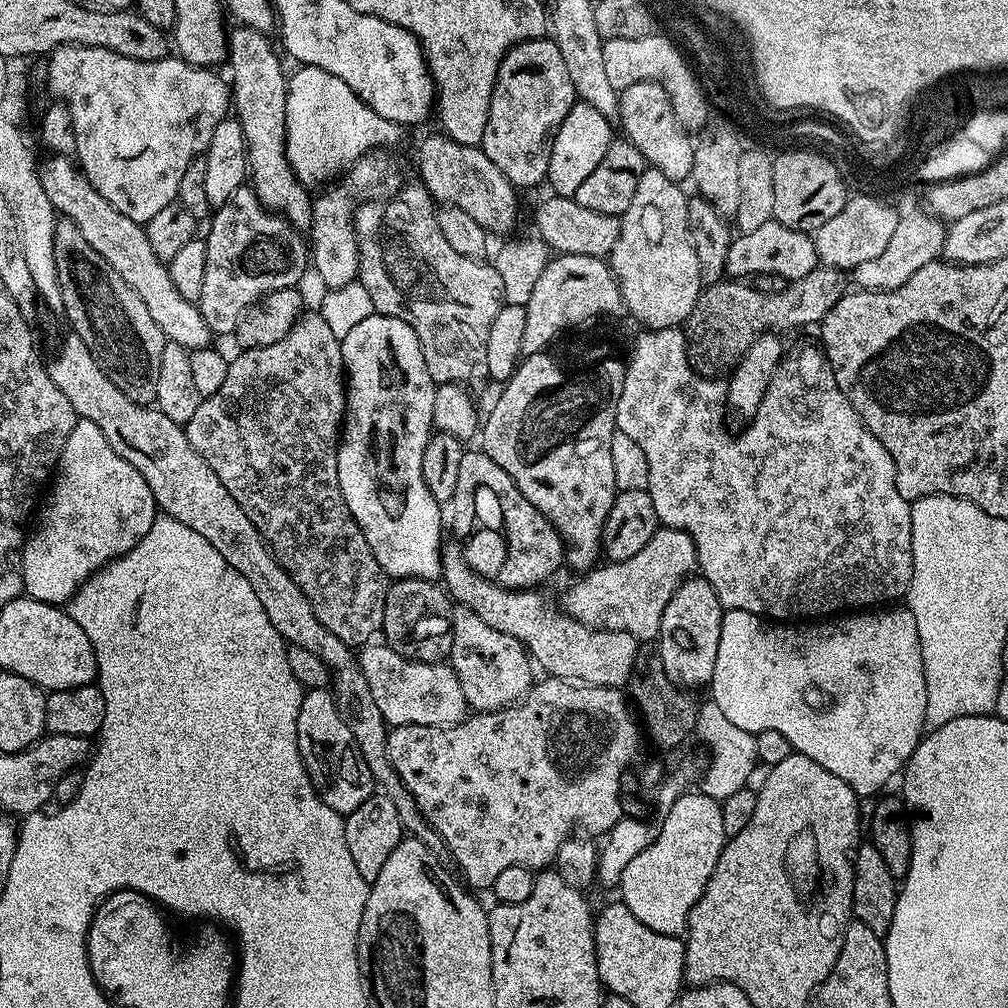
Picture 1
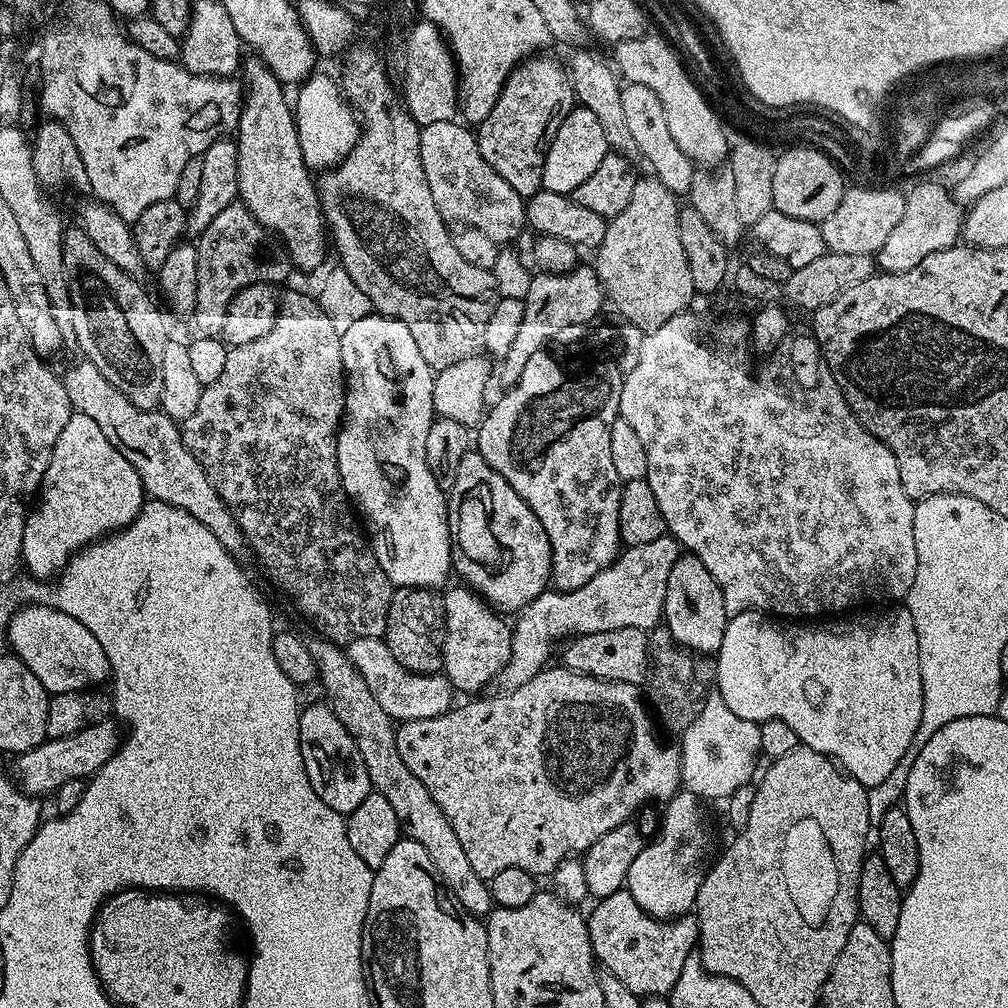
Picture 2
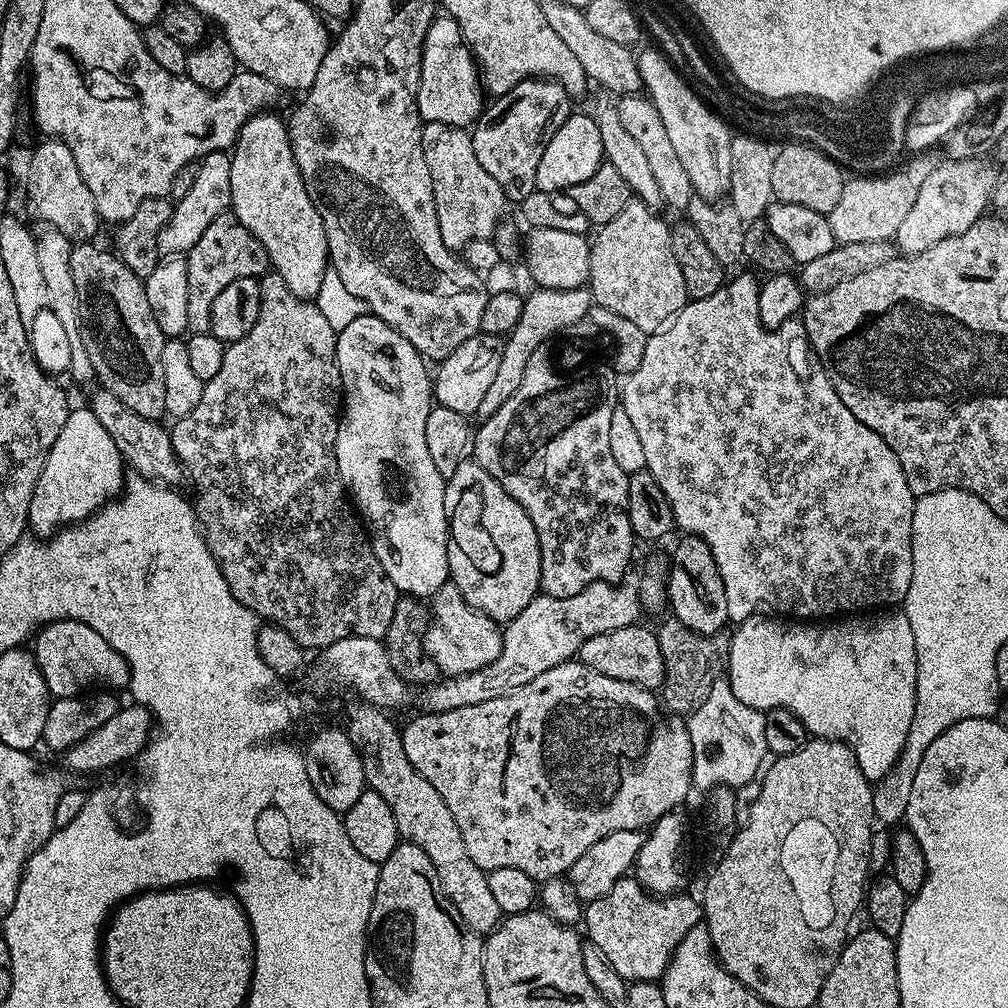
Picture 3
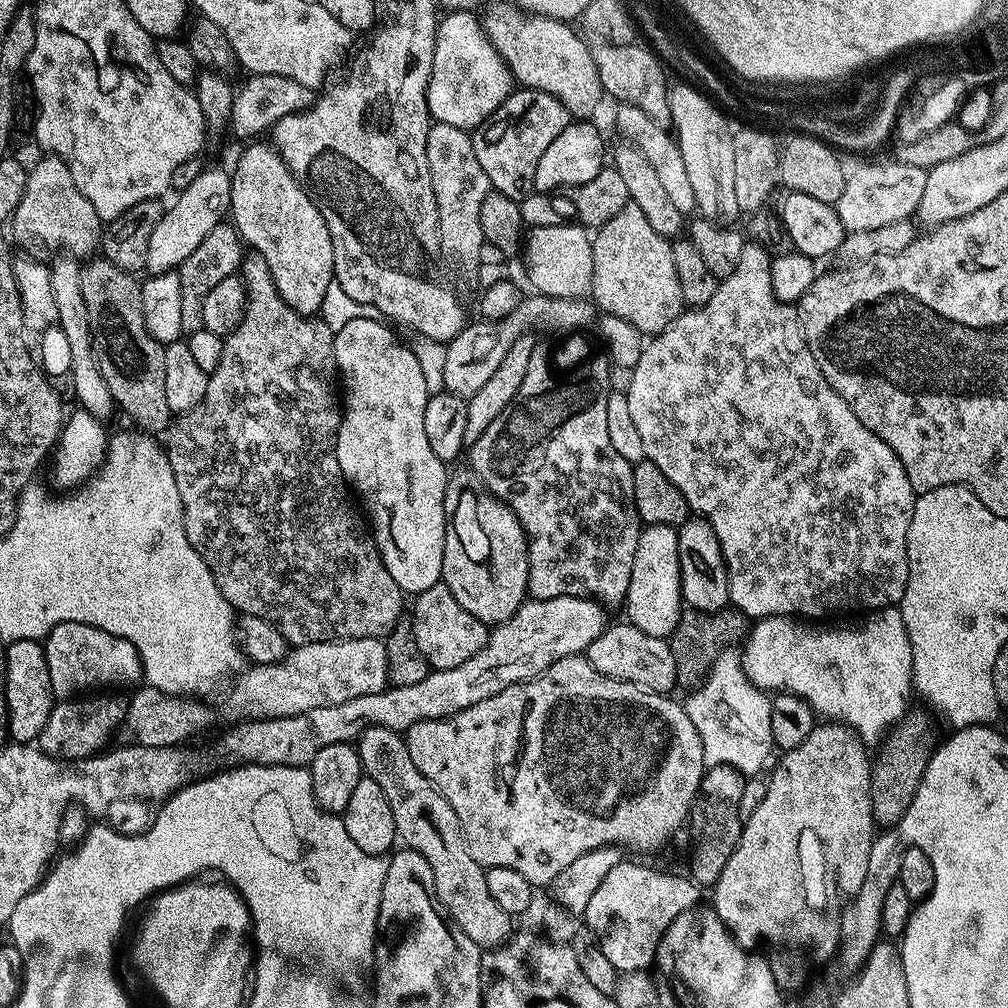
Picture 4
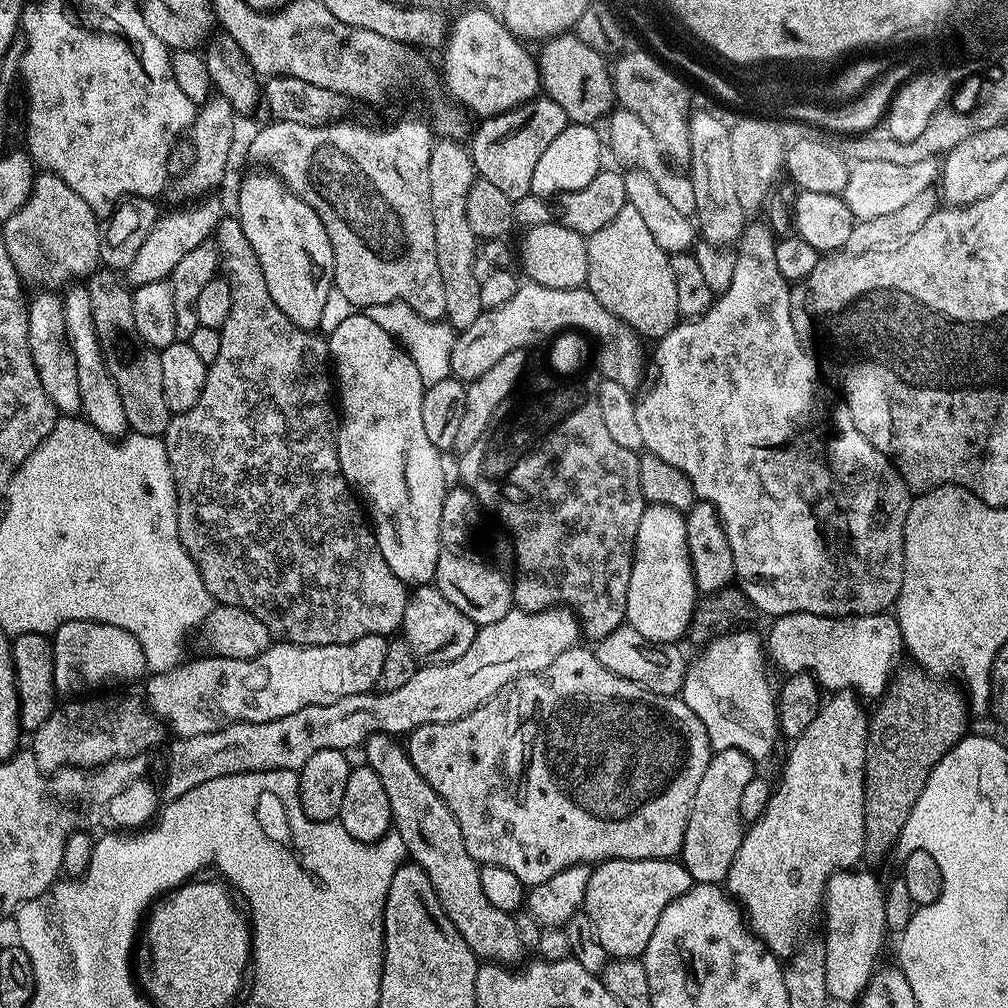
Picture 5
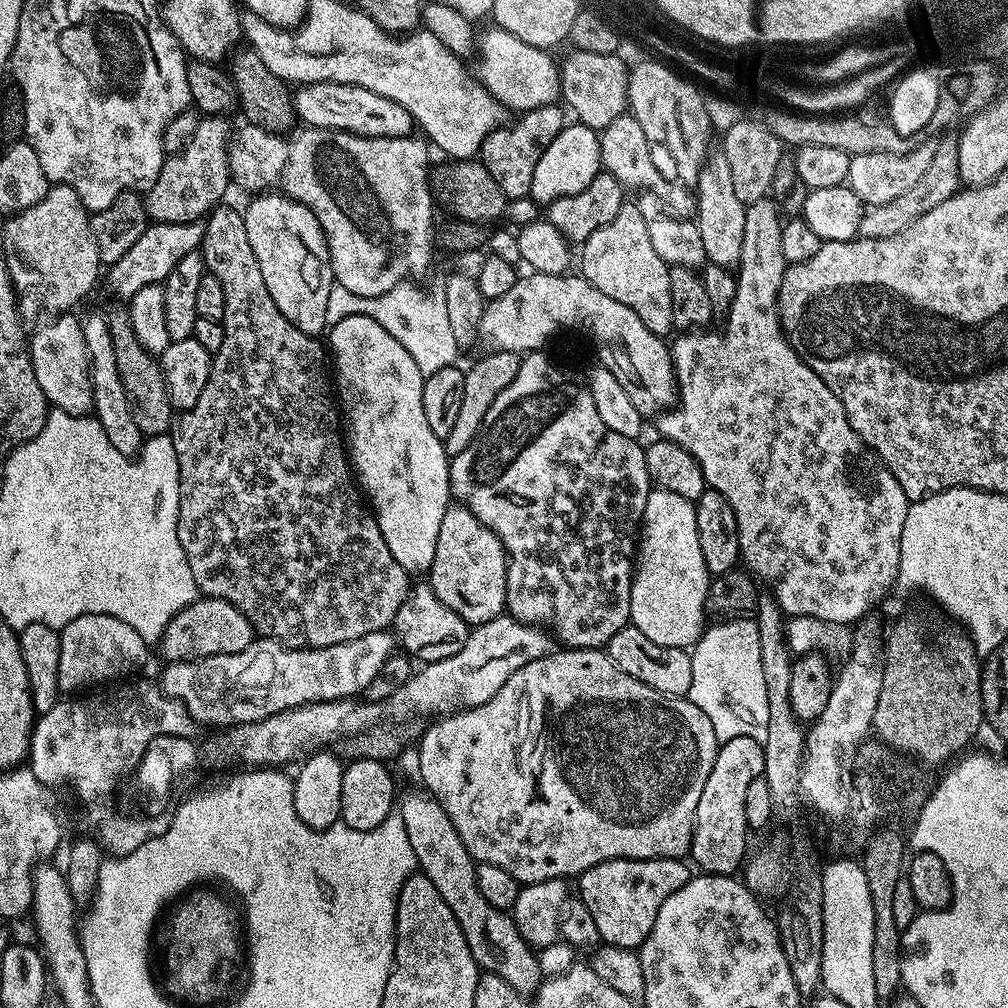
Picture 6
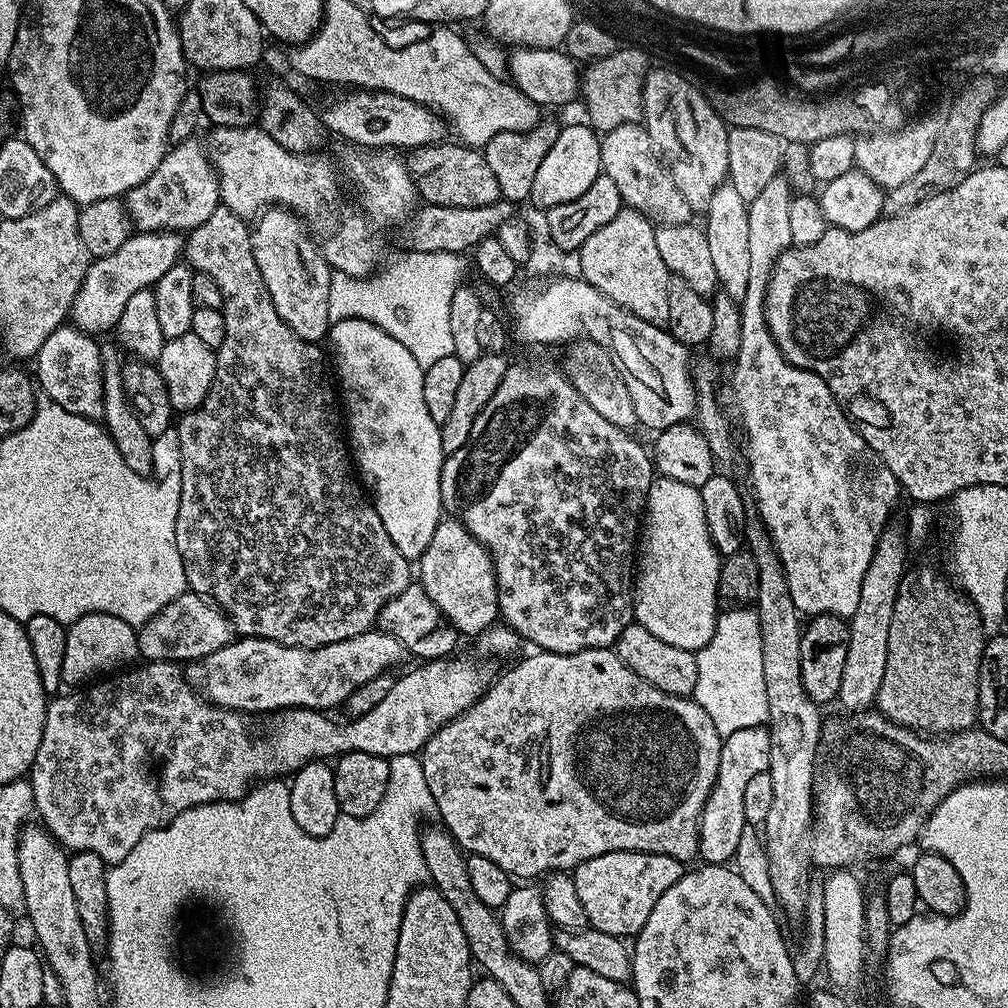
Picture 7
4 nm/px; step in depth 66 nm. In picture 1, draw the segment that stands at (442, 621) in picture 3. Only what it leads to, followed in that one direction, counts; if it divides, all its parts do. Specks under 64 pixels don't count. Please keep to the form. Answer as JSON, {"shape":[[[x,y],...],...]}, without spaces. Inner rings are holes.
{"shape":[[[461,607],[452,618],[452,651],[450,666],[462,686],[462,694],[468,700],[469,709],[476,712],[496,712],[500,708],[509,707],[521,700],[532,691],[534,677],[532,677],[533,661],[528,649],[510,634],[502,634],[502,630],[494,630],[494,626],[486,626],[478,614],[470,609]]]}

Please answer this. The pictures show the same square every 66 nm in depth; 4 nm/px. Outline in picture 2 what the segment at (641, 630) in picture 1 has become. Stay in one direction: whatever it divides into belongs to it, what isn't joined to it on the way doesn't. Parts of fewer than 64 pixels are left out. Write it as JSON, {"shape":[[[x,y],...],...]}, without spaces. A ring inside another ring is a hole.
{"shape":[[[671,534],[654,538],[646,546],[625,547],[612,567],[594,574],[586,586],[569,592],[545,590],[525,608],[520,609],[512,628],[512,649],[498,684],[504,692],[513,692],[530,678],[543,672],[552,656],[556,640],[567,641],[573,636],[598,634],[623,628],[651,630],[661,623],[666,598],[666,582],[670,570],[682,555],[682,545]]]}

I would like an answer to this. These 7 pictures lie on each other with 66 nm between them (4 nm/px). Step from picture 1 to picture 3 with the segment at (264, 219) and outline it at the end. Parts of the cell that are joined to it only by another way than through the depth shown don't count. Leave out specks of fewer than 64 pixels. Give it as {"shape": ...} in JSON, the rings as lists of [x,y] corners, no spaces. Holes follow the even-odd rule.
{"shape":[[[231,210],[218,214],[210,226],[206,226],[206,231],[202,233],[202,238],[194,242],[192,249],[186,254],[188,266],[186,268],[186,278],[189,283],[189,300],[187,305],[188,332],[207,332],[210,326],[210,309],[214,306],[214,298],[230,286],[238,278],[247,276],[261,277],[269,271],[270,263],[266,250],[250,230]]]}

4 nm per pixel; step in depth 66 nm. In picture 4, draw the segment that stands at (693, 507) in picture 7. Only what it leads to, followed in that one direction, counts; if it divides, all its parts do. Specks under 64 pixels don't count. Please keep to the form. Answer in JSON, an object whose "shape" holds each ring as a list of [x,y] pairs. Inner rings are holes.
{"shape":[[[650,524],[641,531],[638,550],[634,554],[634,570],[630,570],[627,619],[638,630],[651,636],[671,637],[682,615],[680,595],[680,559],[677,529],[670,524]]]}

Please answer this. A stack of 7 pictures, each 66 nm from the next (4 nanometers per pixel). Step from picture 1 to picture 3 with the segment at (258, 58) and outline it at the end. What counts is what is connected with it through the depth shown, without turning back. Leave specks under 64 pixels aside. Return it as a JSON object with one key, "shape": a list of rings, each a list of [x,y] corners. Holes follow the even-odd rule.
{"shape":[[[272,110],[257,112],[242,126],[236,143],[230,149],[230,198],[231,212],[236,215],[238,222],[262,242],[268,255],[271,271],[277,272],[286,282],[286,286],[298,298],[315,301],[318,290],[322,286],[322,278],[329,271],[328,243],[326,242],[326,226],[322,222],[322,214],[310,202],[310,194],[304,185],[302,174],[298,170],[298,162],[294,158],[294,150],[290,142],[288,125],[285,117],[275,116]]]}

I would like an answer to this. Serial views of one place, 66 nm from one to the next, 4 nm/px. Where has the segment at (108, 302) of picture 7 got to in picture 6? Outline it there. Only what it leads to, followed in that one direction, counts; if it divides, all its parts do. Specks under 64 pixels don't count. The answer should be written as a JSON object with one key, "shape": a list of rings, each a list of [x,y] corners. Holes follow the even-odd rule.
{"shape":[[[201,221],[185,224],[149,223],[142,238],[138,238],[138,242],[134,242],[134,246],[130,246],[130,250],[126,250],[126,254],[122,254],[122,258],[118,258],[118,262],[107,269],[109,290],[121,296],[121,301],[127,302],[144,286],[163,284],[170,270],[174,270],[174,266],[178,266],[186,254],[197,251],[203,241],[204,224]]]}

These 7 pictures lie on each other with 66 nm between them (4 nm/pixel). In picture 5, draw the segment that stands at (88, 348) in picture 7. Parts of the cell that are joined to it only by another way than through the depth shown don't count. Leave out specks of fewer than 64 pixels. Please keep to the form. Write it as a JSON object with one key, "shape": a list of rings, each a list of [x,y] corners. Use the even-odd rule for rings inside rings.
{"shape":[[[43,290],[36,297],[28,300],[28,337],[30,350],[34,358],[34,366],[38,370],[38,378],[42,378],[42,390],[50,394],[50,402],[54,402],[57,410],[64,408],[80,408],[78,390],[78,370],[71,351],[66,350],[66,318],[64,317],[64,301],[55,291]]]}

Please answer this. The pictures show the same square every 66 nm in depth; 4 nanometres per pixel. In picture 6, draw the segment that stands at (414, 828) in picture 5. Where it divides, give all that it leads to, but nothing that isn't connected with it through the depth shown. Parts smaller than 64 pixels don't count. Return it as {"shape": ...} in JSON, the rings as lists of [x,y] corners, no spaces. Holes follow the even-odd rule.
{"shape":[[[419,791],[410,793],[405,800],[403,797],[398,804],[398,814],[406,826],[408,846],[414,850],[419,871],[438,886],[442,902],[446,902],[454,918],[458,918],[466,946],[470,946],[477,965],[485,973],[502,978],[516,992],[535,992],[542,983],[537,953],[524,941],[522,934],[518,934],[511,915],[490,906],[490,902],[482,898],[482,890],[476,885],[477,861],[472,859],[466,846],[462,846],[462,838],[458,838],[458,830],[454,830],[454,822],[450,822],[446,810],[442,810],[427,791]]]}

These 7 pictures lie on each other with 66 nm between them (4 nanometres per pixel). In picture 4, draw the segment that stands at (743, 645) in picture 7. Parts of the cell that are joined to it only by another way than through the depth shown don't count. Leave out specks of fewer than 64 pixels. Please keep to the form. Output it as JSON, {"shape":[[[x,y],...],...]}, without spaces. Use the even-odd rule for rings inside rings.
{"shape":[[[734,648],[720,652],[705,680],[684,705],[702,740],[705,765],[730,765],[745,777],[759,775],[775,744],[771,733],[771,697],[746,675],[741,653]]]}

